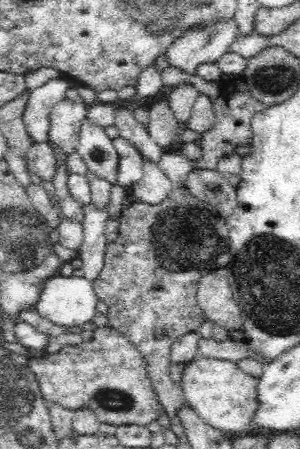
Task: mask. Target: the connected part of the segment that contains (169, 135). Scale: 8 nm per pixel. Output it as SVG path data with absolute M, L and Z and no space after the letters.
M167 100L154 103L149 109L149 121L145 125L150 139L157 146L167 147L175 140L182 128L176 122Z

